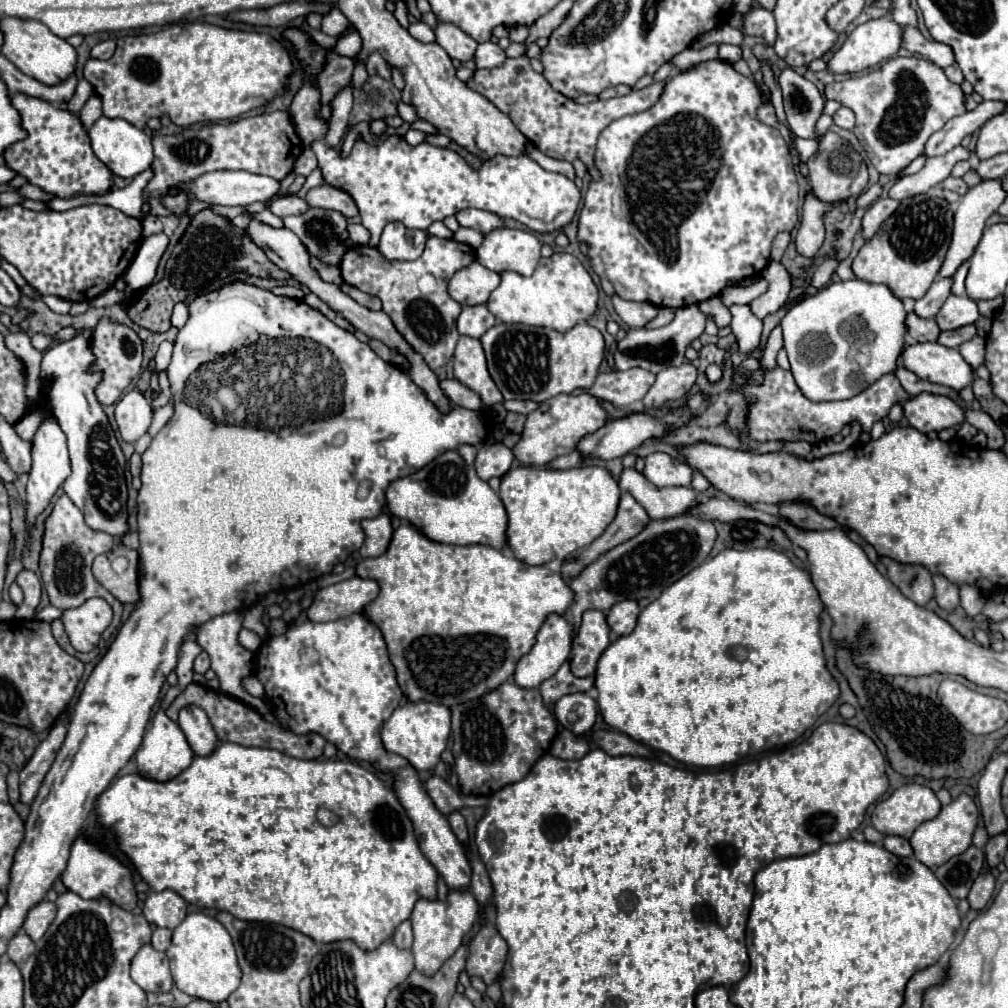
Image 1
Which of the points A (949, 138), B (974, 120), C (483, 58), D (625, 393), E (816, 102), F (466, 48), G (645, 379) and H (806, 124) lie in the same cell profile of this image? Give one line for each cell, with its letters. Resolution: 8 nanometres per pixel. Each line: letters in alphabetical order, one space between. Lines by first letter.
A B
C
D G
E H
F

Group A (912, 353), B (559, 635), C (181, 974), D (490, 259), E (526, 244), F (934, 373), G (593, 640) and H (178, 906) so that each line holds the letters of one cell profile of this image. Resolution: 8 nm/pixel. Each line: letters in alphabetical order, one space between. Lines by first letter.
A F
B
C
D E
G
H

